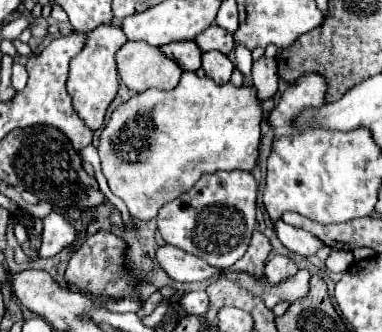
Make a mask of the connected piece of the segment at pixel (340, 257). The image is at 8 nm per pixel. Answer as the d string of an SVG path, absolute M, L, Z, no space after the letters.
M332 249L330 257L326 259L326 267L334 273L344 273L354 261L354 255L350 251Z

